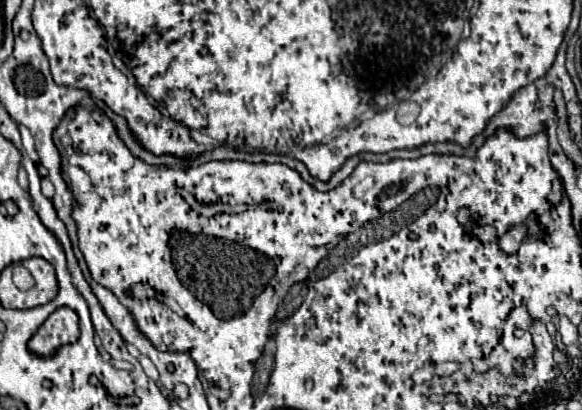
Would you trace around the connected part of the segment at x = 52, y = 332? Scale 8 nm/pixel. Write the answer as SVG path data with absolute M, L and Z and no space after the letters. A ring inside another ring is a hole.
M62 306L46 318L46 322L38 328L38 332L28 342L28 348L38 356L48 356L58 346L76 342L78 336L80 336L78 314L72 308Z

